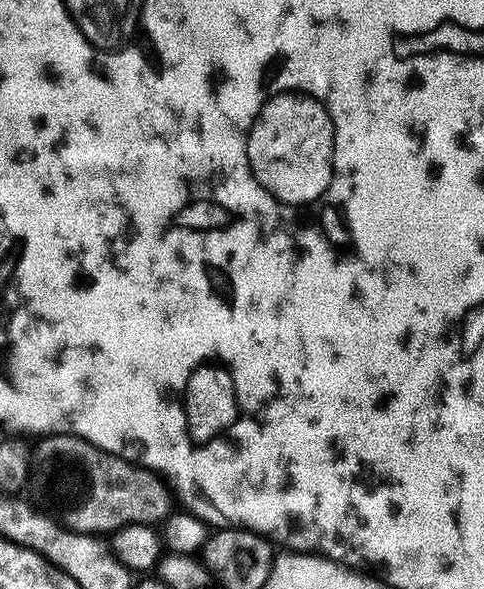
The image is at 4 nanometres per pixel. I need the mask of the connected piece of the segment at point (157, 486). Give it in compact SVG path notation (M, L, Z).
M47 435L39 438L37 443L34 451L36 462L32 467L32 487L34 483L39 497L47 503L45 506L70 530L102 537L119 531L130 523L161 524L172 513L176 499L171 488L163 476L147 467L102 451L79 435Z

